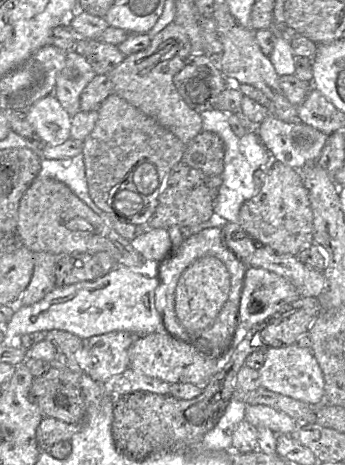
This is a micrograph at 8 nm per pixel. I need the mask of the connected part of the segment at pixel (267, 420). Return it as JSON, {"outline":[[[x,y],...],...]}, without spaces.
{"outline":[[[247,405],[245,419],[256,428],[266,427],[275,434],[291,435],[298,427],[287,414],[267,405]]]}

